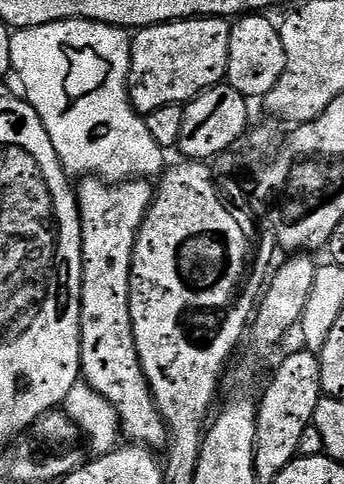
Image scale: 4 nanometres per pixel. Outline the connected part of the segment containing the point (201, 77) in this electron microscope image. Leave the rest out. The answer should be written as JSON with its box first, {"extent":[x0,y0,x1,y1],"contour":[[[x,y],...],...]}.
{"extent":[129,17,230,113],"contour":[[[221,17],[140,28],[131,39],[129,62],[129,100],[136,111],[148,113],[163,105],[184,105],[207,88],[218,86],[229,74],[229,29],[230,24]]]}

